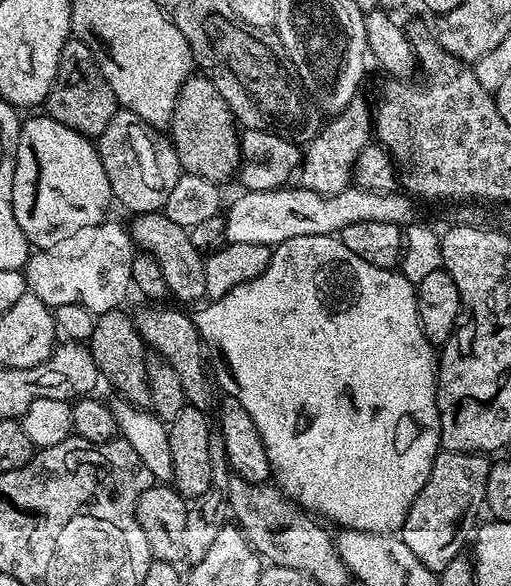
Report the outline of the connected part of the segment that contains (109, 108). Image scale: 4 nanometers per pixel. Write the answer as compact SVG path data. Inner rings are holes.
M70 38L63 46L57 77L49 91L47 114L55 118L55 122L63 122L63 126L79 134L96 138L103 134L103 130L107 130L107 122L111 122L118 107L115 94L111 86L107 86L93 51L81 40Z

